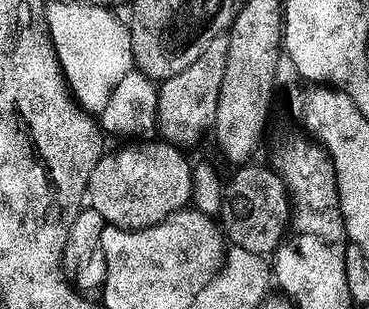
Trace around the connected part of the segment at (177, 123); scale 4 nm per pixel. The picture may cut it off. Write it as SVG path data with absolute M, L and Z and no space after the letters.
M226 33L216 35L212 43L196 59L180 71L180 75L172 75L168 80L158 85L158 124L157 132L167 142L173 142L179 147L186 147L189 141L198 137L201 129L209 130L214 123L216 103L220 103L220 83L224 83L224 69L228 67L229 36Z

